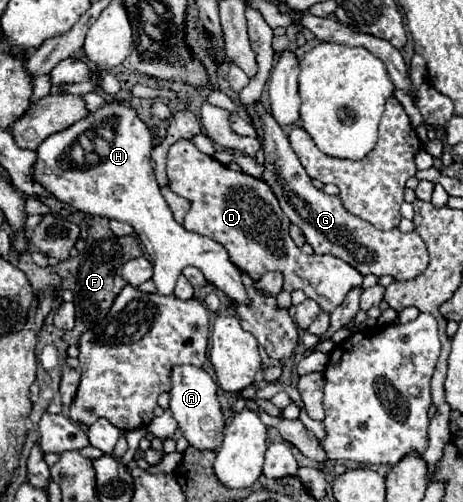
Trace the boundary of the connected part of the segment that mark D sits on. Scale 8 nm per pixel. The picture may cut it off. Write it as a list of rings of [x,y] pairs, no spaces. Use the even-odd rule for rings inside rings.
[[[179,140],[169,148],[167,176],[169,176],[169,188],[175,194],[179,194],[191,202],[191,210],[187,212],[183,226],[189,232],[197,232],[197,234],[207,236],[207,238],[219,242],[221,246],[225,246],[229,260],[235,266],[239,266],[241,270],[245,270],[249,276],[255,276],[255,280],[259,280],[265,272],[279,270],[279,272],[283,272],[283,290],[293,292],[293,290],[301,288],[311,300],[315,300],[321,306],[323,312],[333,312],[345,300],[345,296],[351,288],[361,286],[363,276],[353,266],[343,262],[341,258],[317,256],[317,254],[307,256],[295,246],[295,242],[289,236],[289,218],[279,208],[279,202],[277,202],[271,186],[267,182],[263,182],[261,178],[253,178],[245,172],[235,172],[235,170],[223,166],[215,158],[199,152],[189,140]]]

